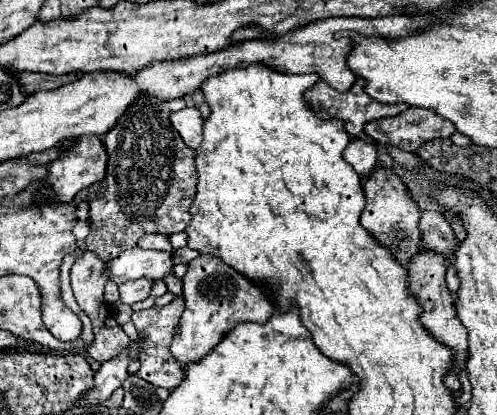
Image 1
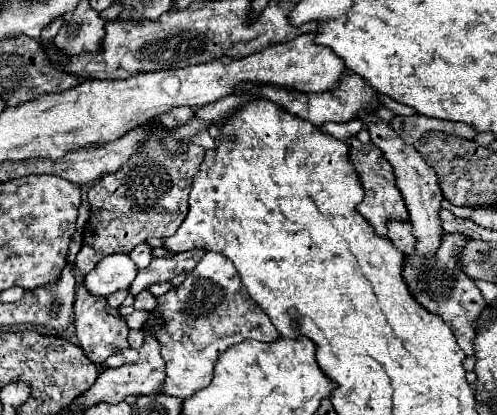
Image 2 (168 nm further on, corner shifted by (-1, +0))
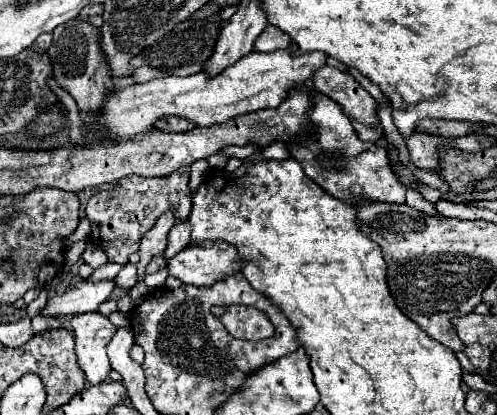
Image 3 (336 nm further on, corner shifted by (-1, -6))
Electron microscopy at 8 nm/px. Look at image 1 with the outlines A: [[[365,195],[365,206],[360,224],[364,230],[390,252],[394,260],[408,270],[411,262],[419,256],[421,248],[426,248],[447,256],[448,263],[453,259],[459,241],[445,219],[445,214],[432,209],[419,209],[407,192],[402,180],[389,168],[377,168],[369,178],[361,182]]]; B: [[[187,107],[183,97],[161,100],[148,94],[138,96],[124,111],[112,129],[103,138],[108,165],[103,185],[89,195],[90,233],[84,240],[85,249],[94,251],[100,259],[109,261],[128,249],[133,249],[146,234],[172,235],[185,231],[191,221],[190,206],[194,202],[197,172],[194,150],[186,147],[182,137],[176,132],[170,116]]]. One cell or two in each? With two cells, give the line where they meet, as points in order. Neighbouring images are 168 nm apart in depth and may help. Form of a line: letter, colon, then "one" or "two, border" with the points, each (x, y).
A: two, border (421, 209), (419, 211), (418, 232), (422, 246)
B: one

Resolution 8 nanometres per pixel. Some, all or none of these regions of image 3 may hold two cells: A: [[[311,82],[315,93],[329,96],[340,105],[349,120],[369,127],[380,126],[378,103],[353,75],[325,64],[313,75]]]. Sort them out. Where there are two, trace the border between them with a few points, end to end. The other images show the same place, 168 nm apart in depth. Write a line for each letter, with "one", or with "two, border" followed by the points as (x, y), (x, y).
A: one

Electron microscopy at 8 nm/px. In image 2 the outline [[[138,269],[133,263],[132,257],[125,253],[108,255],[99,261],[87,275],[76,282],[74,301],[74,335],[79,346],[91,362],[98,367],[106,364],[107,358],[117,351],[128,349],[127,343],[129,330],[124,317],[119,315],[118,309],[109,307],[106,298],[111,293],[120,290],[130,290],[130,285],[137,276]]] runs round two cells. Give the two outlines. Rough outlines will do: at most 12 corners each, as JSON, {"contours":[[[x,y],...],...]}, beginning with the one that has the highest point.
{"contours":[[[132,257],[101,259],[80,281],[90,296],[129,291],[137,273]],[[76,282],[73,325],[98,367],[129,348],[129,330],[106,298]]]}

